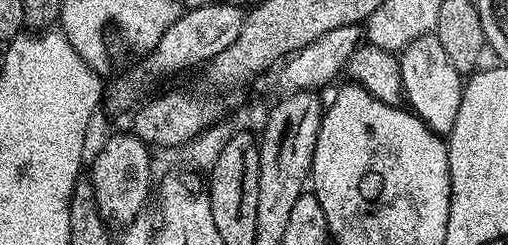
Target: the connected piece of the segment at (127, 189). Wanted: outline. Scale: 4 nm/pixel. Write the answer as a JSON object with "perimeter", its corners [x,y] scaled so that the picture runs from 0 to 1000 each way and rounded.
{"perimeter":[[[254,531],[219,559],[193,612],[191,641],[183,653],[179,731],[191,780],[191,837],[209,914],[252,922],[280,878],[283,849],[278,845],[291,800],[295,812],[297,755],[303,747],[301,669],[293,657],[293,620],[297,624],[295,592],[281,584]]]}

